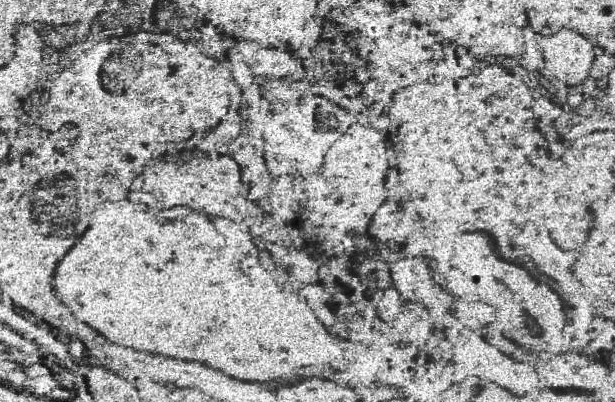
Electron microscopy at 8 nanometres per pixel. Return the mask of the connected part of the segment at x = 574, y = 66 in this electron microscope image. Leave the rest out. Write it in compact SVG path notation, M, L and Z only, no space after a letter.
M560 31L550 37L554 41L550 49L548 73L562 85L580 85L588 75L596 59L596 47L580 33Z

